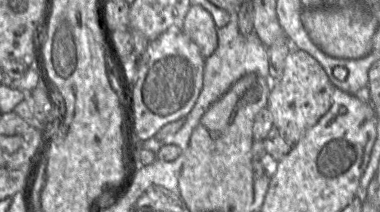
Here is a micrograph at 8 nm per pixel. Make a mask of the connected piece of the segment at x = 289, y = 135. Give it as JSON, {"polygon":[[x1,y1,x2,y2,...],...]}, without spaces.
{"polygon":[[301,49,289,52,281,78,271,84,266,105,273,126,289,145,294,146,306,130,314,126,330,109,333,88,325,70,315,58]]}

